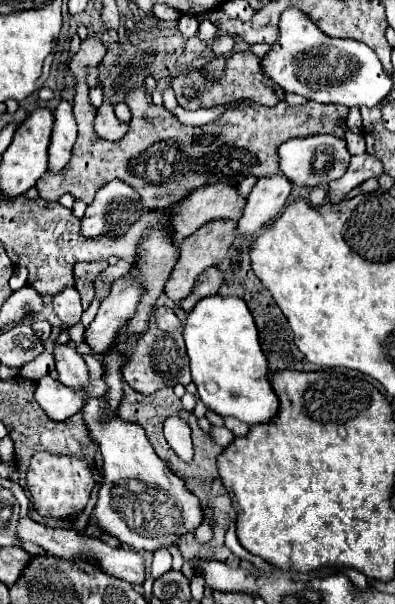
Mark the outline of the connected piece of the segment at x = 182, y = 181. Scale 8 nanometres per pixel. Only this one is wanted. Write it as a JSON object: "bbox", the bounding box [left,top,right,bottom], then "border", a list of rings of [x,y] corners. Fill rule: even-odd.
{"bbox":[36,36,348,210],"border":[[[90,36],[82,42],[80,52],[72,58],[70,68],[76,74],[76,96],[74,96],[74,116],[78,122],[78,140],[72,150],[72,160],[56,174],[44,174],[36,188],[40,196],[48,202],[56,202],[62,194],[72,194],[82,202],[90,204],[98,188],[108,184],[110,180],[122,180],[130,184],[142,198],[144,208],[158,210],[166,208],[192,194],[196,188],[204,184],[226,182],[230,186],[238,186],[244,176],[254,174],[256,178],[270,176],[278,172],[278,152],[276,148],[294,138],[294,136],[312,136],[312,134],[336,134],[344,136],[346,130],[336,124],[336,118],[346,120],[348,108],[340,104],[318,104],[308,102],[304,106],[290,106],[288,102],[278,102],[274,108],[258,106],[258,104],[242,104],[234,110],[224,112],[218,120],[206,126],[184,126],[174,120],[174,116],[166,108],[154,108],[152,102],[146,100],[144,90],[130,90],[124,102],[130,108],[132,118],[128,134],[118,142],[106,142],[96,136],[92,130],[94,110],[88,102],[88,86],[86,86],[86,66],[98,66],[102,56],[106,54],[106,46],[100,36]],[[200,134],[218,134],[216,142],[210,146],[194,144],[192,138]]]}

